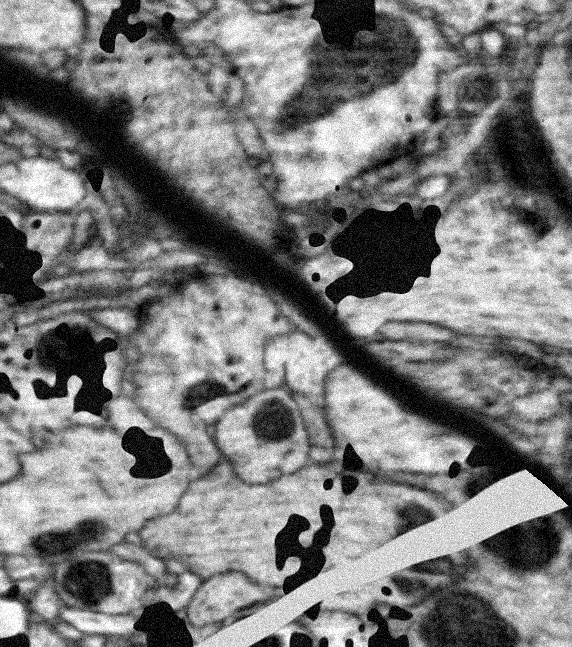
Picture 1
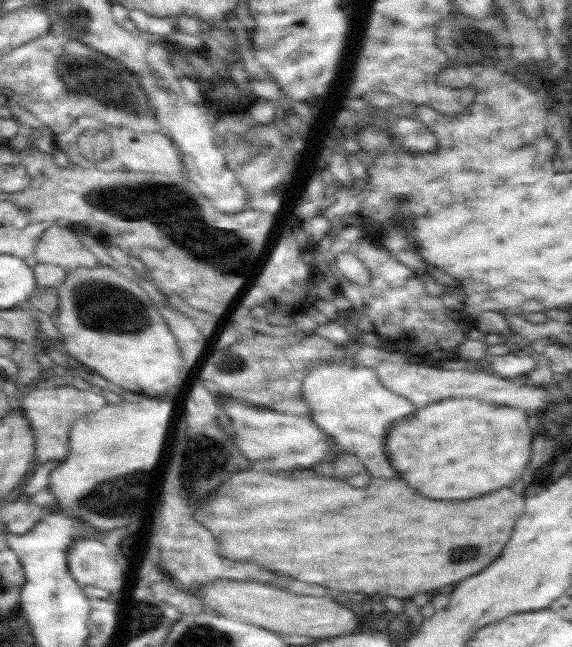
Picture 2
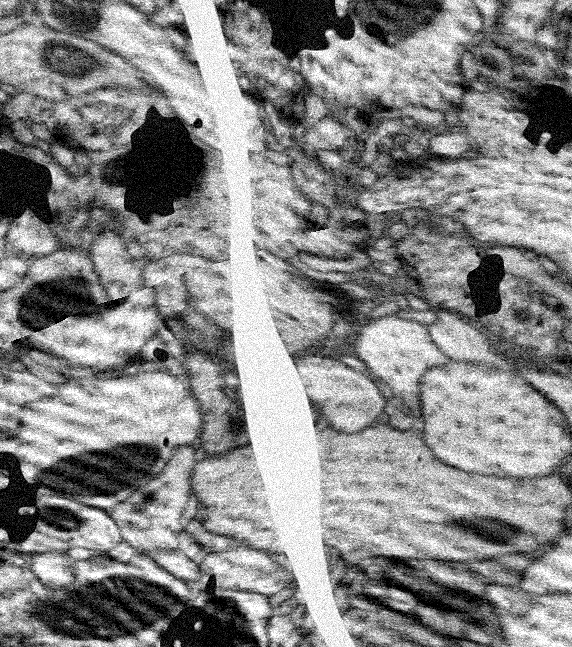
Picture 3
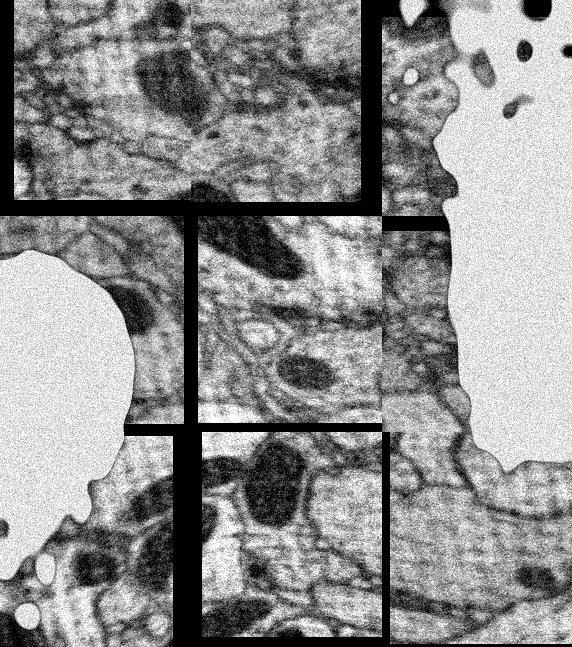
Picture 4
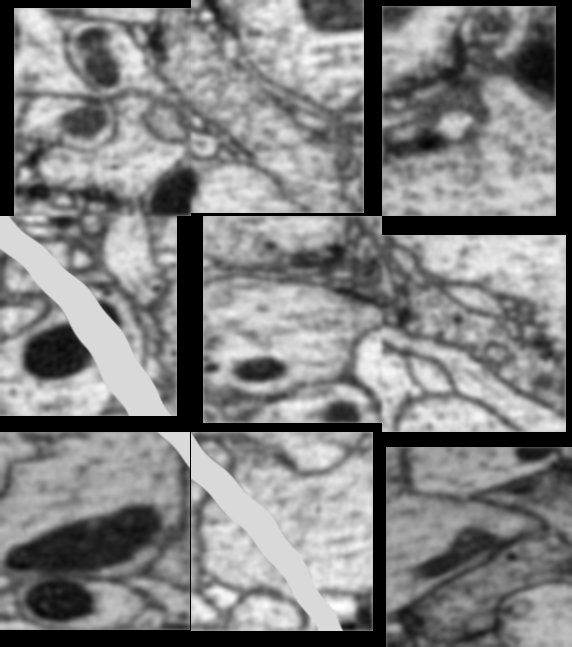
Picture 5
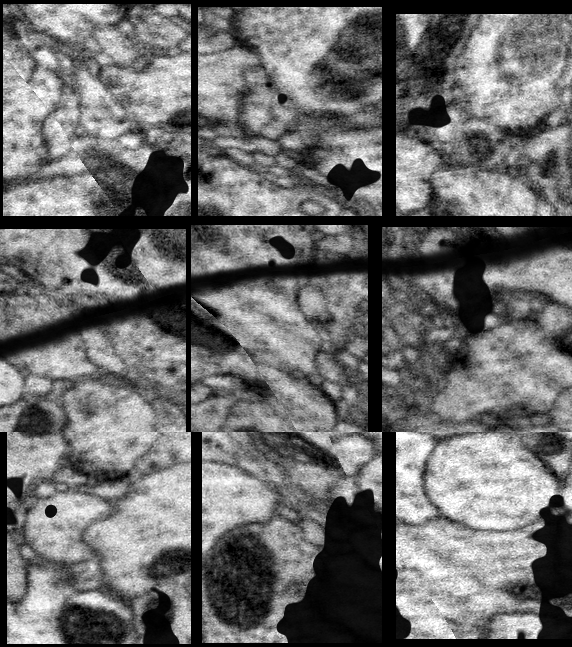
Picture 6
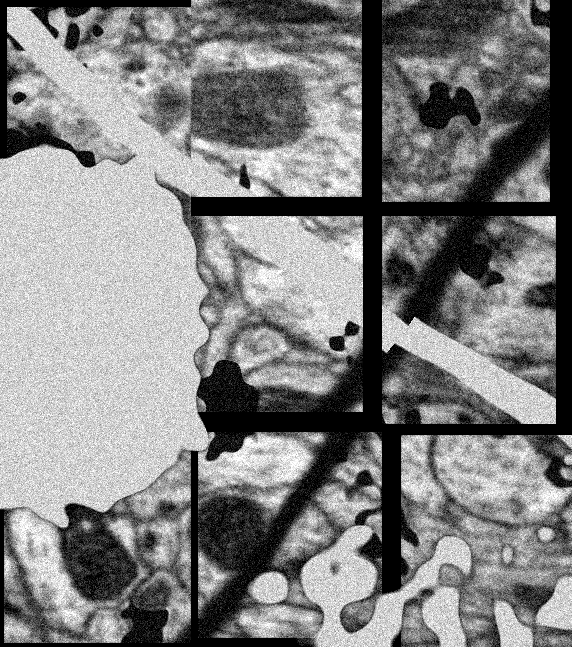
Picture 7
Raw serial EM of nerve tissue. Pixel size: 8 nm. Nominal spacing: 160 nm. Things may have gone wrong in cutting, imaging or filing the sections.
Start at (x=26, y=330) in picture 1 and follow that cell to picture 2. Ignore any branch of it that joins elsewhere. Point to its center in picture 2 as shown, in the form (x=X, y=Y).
(x=117, y=331)

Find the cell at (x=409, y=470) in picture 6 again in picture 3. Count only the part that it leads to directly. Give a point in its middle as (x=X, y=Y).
(x=396, y=351)

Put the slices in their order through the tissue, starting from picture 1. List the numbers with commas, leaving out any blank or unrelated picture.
1, 5, 3, 2, 4, 6, 7

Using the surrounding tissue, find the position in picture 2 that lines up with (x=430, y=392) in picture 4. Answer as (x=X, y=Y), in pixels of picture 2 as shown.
(x=389, y=379)

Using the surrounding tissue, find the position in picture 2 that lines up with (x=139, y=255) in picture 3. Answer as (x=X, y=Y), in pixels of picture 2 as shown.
(x=177, y=290)

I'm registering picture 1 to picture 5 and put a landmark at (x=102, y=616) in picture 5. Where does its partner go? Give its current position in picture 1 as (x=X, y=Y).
(x=122, y=598)

